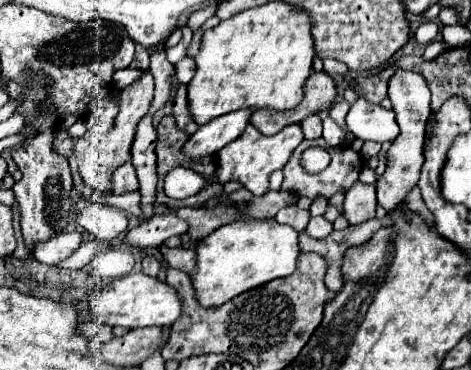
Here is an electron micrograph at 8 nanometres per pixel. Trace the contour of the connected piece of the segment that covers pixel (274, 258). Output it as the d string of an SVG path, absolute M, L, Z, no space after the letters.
M242 219L218 227L196 245L196 269L188 273L196 301L202 307L224 305L232 297L266 285L272 279L288 277L296 269L298 233L274 219Z

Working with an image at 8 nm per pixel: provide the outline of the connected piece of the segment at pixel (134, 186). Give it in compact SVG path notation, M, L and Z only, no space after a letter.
M128 161L120 165L112 177L112 193L128 193L128 191L138 191L138 179L136 179L136 169Z

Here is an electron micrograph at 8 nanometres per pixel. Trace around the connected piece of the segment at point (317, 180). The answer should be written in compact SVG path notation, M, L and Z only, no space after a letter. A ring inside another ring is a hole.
M324 139L302 141L302 143L296 147L292 159L290 159L290 161L286 163L286 167L284 167L284 183L282 183L282 189L294 191L296 195L304 195L304 197L308 197L308 199L312 199L312 201L314 201L316 197L326 197L326 199L330 199L330 197L332 197L334 193L338 193L338 191L348 191L348 189L358 181L358 175L360 175L362 167L364 167L362 155L356 153L354 149L350 149L350 147L326 147L326 145L324 145ZM308 147L322 147L322 149L326 149L326 151L330 153L330 163L328 163L328 167L326 167L324 171L312 175L312 173L308 173L308 171L300 165L302 153L304 153Z

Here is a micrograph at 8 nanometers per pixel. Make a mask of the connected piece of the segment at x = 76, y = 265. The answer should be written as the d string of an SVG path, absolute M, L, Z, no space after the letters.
M98 240L85 242L70 257L57 264L57 266L64 269L81 269L91 262L96 253L108 249L108 244Z

